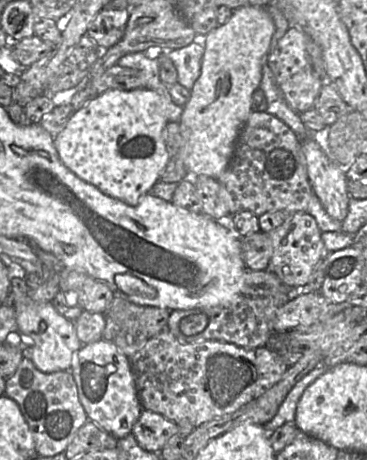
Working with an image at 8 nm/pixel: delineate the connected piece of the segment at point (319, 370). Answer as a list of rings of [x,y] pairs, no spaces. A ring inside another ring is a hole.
[[[322,362],[302,377],[289,391],[275,416],[264,425],[267,433],[272,433],[284,424],[294,423],[296,408],[304,390],[322,375],[327,368]]]

